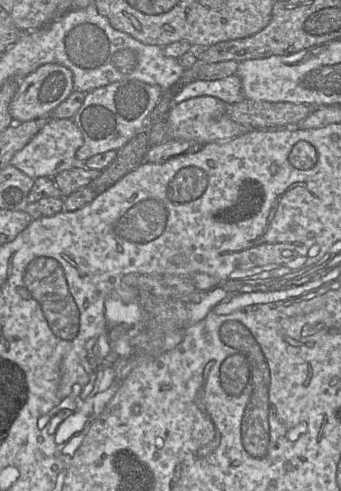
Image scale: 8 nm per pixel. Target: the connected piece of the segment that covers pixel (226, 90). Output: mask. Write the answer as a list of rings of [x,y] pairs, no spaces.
[[[233,74],[219,80],[196,80],[186,84],[175,93],[173,104],[179,104],[199,96],[215,97],[228,105],[245,99],[242,92],[241,80],[237,75]]]

